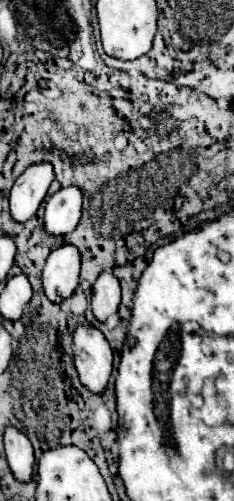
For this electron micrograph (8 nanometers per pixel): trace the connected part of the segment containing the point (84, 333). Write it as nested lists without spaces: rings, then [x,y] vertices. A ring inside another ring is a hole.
[[[91,325],[75,327],[73,355],[81,383],[93,393],[103,393],[113,369],[113,351],[105,335]]]

